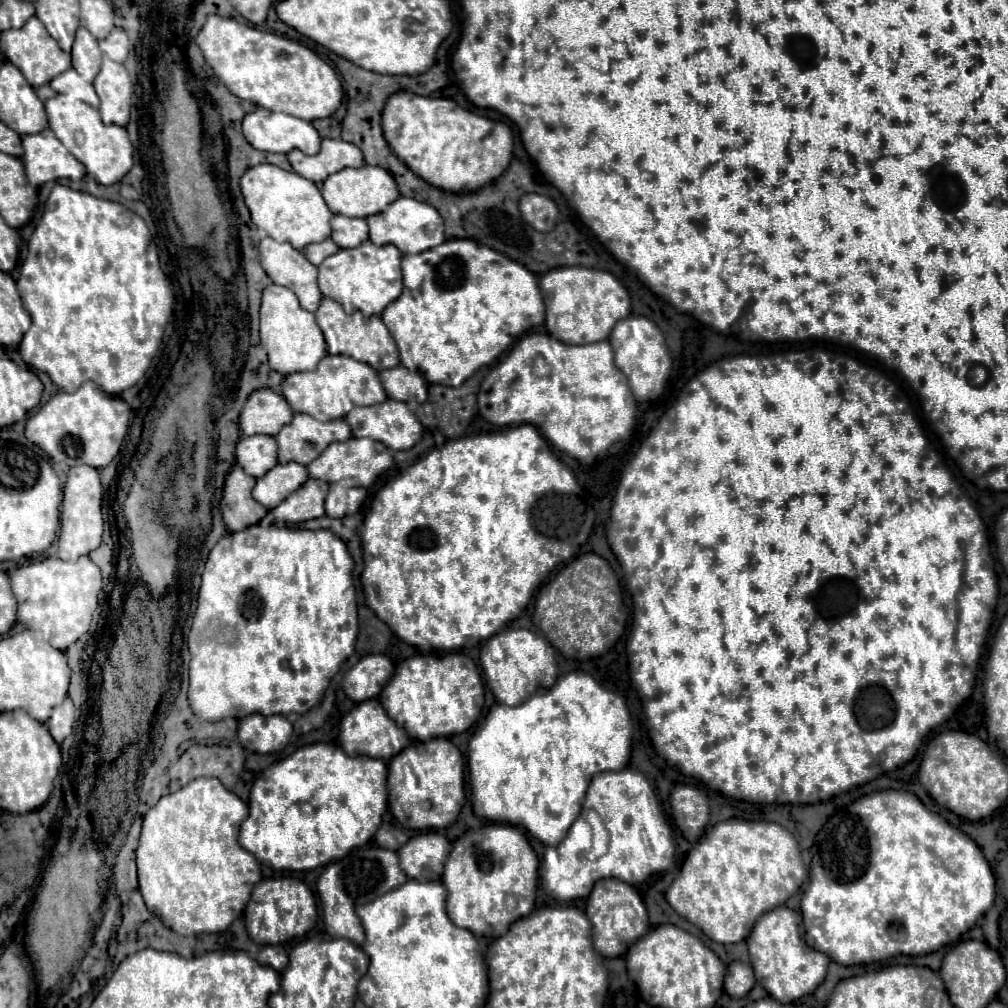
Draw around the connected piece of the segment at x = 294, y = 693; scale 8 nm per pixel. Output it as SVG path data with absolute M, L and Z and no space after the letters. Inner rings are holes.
M252 525L238 533L226 533L210 551L204 573L202 585L198 591L198 607L192 619L192 629L188 635L190 647L190 687L188 687L188 703L196 717L216 723L224 719L244 719L248 715L290 715L298 713L304 715L314 709L328 689L330 679L338 673L340 665L354 653L354 643L358 635L358 609L356 609L356 589L352 579L354 561L342 543L332 531L308 531L308 529L294 529L294 527L276 527L276 525Z

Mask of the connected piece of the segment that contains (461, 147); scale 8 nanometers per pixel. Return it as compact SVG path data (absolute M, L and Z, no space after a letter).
M398 91L390 95L386 101L386 107L382 111L382 131L396 157L404 161L412 173L416 173L432 187L450 193L472 193L482 189L484 185L498 179L506 171L512 159L514 143L510 127L502 121L492 121L488 117L466 111L452 99L436 99L436 97L414 95L410 91Z

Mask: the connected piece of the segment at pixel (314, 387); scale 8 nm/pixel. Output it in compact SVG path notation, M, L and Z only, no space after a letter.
M326 355L314 371L300 371L284 377L282 395L294 413L306 413L314 419L342 419L356 405L384 403L386 391L380 383L378 371L346 355Z

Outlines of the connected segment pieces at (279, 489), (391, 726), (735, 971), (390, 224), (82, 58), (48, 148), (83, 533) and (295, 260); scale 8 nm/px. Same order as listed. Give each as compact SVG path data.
M286 463L286 465L276 465L270 469L264 477L256 481L256 487L252 491L254 499L262 503L268 509L274 509L280 505L290 493L300 489L308 479L308 471L300 463Z
M368 699L364 703L358 703L342 719L338 743L348 755L368 755L372 759L390 761L394 755L398 755L410 743L410 739L404 733L404 729L400 729L396 723L392 723L392 719L388 719L388 715L386 715L384 707L380 707L378 699Z
M742 961L730 963L728 973L726 973L726 981L724 981L724 991L730 997L746 997L752 987L754 987L752 967Z
M398 197L394 203L388 205L388 209L384 213L372 215L366 221L370 227L370 241L374 245L394 245L404 255L416 255L420 251L428 251L432 247L438 247L446 239L444 221L438 215L438 211L428 203L420 203L420 201L408 199L408 197Z
M80 27L76 31L76 41L72 47L72 67L86 79L94 81L94 77L100 71L102 51L98 47L98 41L90 35L88 29Z
M50 129L36 135L24 135L24 167L32 187L42 187L54 179L80 181L84 177L84 165L56 139Z
M76 465L68 471L68 481L64 485L64 503L60 513L60 539L58 557L64 561L74 561L80 555L88 555L102 543L104 519L102 519L102 485L100 475L94 467Z
M270 237L260 241L260 263L268 277L282 287L296 293L300 307L316 311L322 301L322 293L316 283L318 269L290 243L278 243Z

